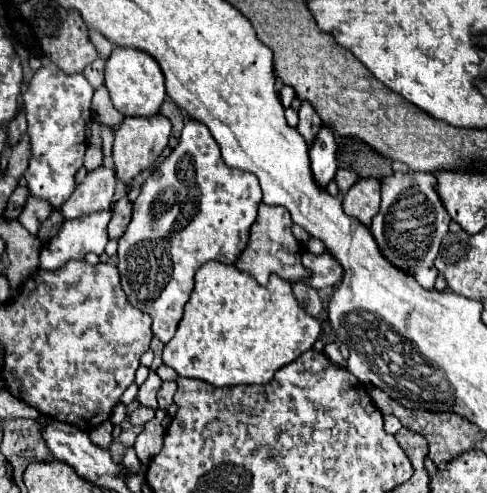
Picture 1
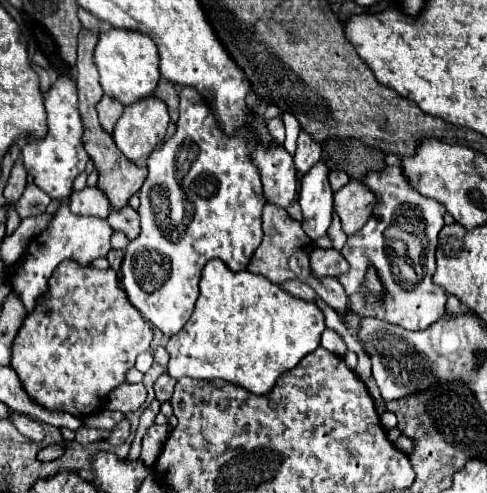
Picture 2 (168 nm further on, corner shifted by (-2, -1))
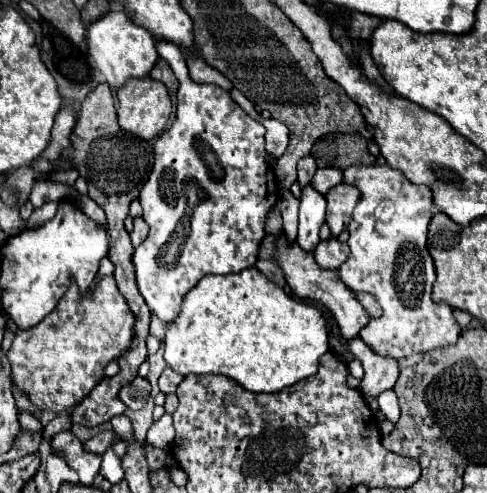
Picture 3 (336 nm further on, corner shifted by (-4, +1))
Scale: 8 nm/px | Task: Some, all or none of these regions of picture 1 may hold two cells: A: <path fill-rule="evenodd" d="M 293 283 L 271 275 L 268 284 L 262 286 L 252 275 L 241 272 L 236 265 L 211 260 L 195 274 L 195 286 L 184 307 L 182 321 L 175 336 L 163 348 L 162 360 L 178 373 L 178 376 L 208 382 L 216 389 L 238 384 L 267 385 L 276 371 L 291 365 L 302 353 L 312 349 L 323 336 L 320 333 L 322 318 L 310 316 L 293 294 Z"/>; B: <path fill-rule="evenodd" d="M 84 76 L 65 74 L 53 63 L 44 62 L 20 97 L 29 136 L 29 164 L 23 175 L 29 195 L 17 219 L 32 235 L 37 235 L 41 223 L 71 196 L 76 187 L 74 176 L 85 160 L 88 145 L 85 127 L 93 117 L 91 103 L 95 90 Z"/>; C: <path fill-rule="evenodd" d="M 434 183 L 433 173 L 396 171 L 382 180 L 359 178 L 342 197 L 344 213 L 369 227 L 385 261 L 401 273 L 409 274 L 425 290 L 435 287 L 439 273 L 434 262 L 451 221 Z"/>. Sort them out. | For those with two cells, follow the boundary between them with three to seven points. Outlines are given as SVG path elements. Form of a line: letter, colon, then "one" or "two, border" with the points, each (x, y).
A: one
B: two, border (29, 195), (43, 197), (55, 206)
C: two, border (379, 180), (380, 205), (373, 215), (369, 226)

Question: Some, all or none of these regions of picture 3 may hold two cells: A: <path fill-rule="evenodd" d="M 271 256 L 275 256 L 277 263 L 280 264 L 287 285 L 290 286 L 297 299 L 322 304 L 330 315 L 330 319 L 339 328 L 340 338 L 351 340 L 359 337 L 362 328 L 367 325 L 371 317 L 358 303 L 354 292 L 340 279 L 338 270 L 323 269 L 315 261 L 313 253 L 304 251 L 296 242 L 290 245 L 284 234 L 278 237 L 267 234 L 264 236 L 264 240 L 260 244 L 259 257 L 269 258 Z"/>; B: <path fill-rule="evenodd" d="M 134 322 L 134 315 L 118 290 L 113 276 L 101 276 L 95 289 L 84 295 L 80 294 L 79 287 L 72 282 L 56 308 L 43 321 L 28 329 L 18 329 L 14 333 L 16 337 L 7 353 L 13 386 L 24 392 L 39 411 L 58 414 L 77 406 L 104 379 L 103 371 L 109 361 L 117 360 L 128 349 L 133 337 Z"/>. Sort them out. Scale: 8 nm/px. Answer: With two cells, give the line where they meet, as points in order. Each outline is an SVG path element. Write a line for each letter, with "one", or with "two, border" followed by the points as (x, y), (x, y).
A: one
B: one

